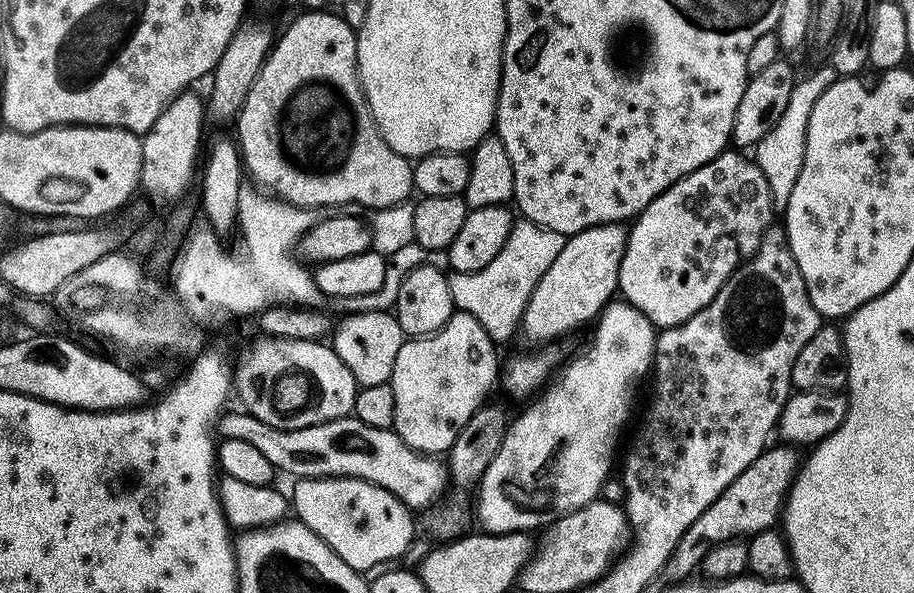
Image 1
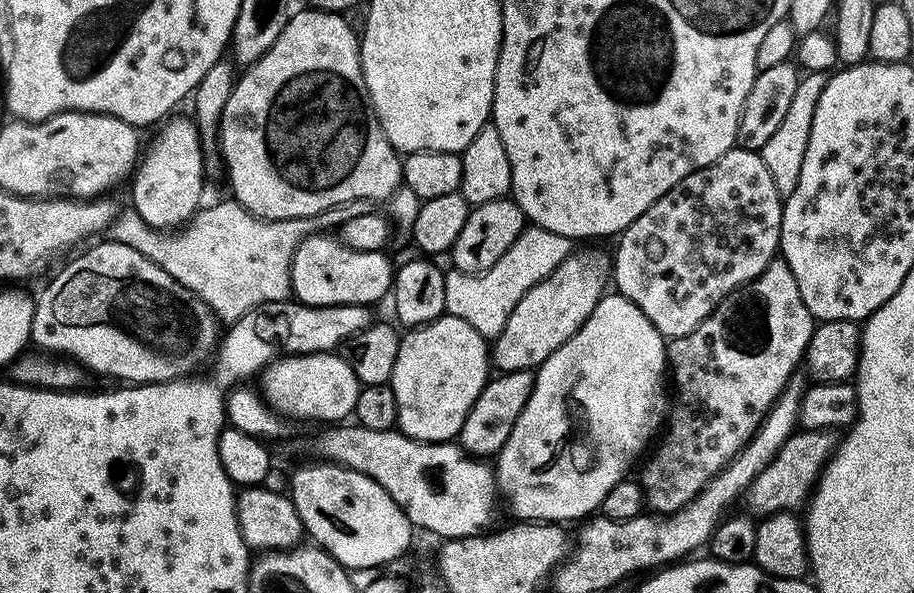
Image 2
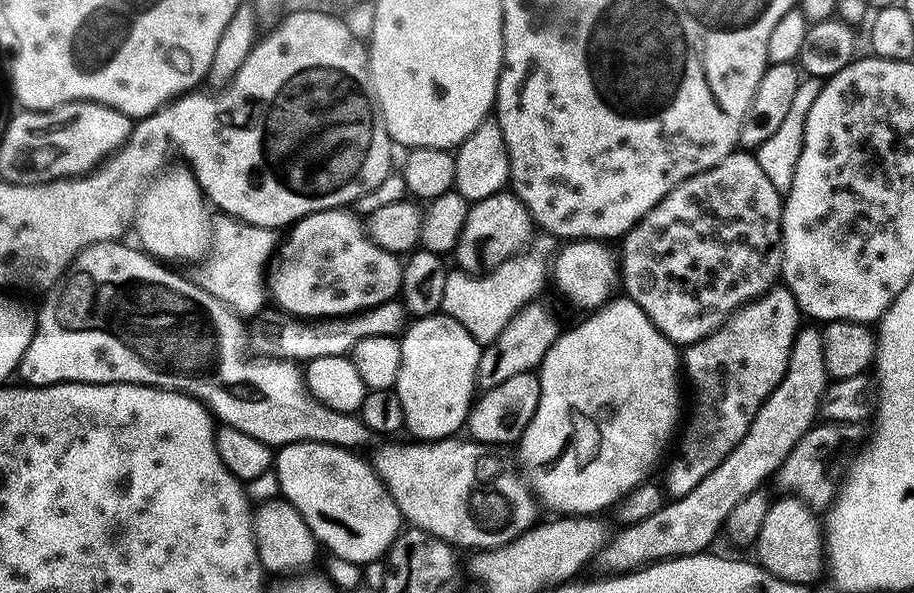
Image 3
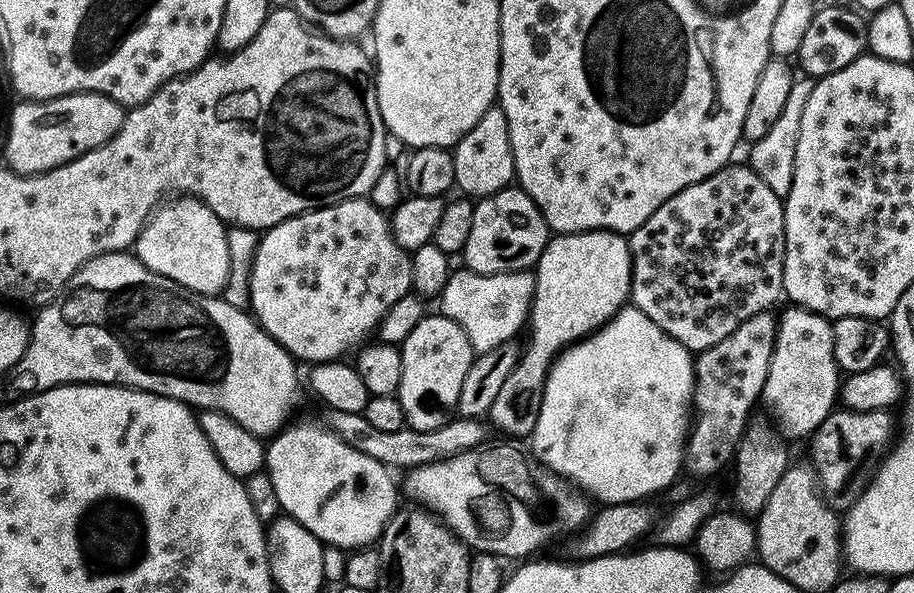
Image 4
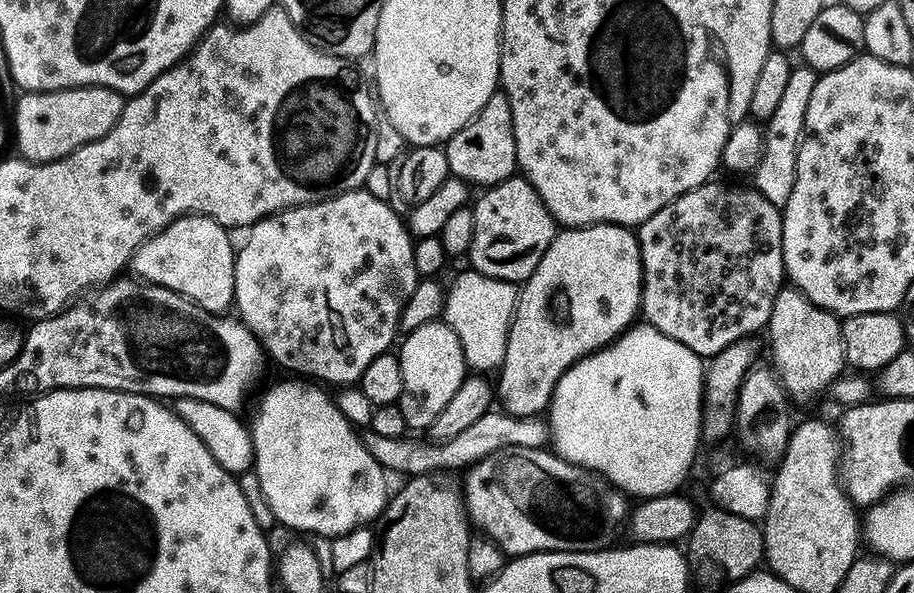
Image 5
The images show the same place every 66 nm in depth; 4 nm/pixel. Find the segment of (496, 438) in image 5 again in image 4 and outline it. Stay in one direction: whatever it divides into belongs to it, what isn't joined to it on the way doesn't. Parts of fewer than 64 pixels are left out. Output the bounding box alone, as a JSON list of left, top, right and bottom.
[322,410,485,470]

